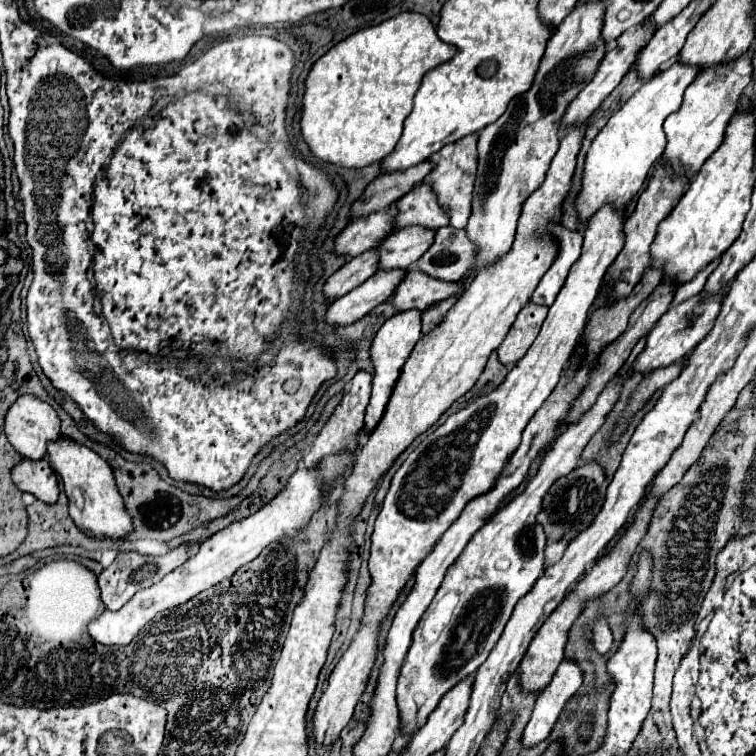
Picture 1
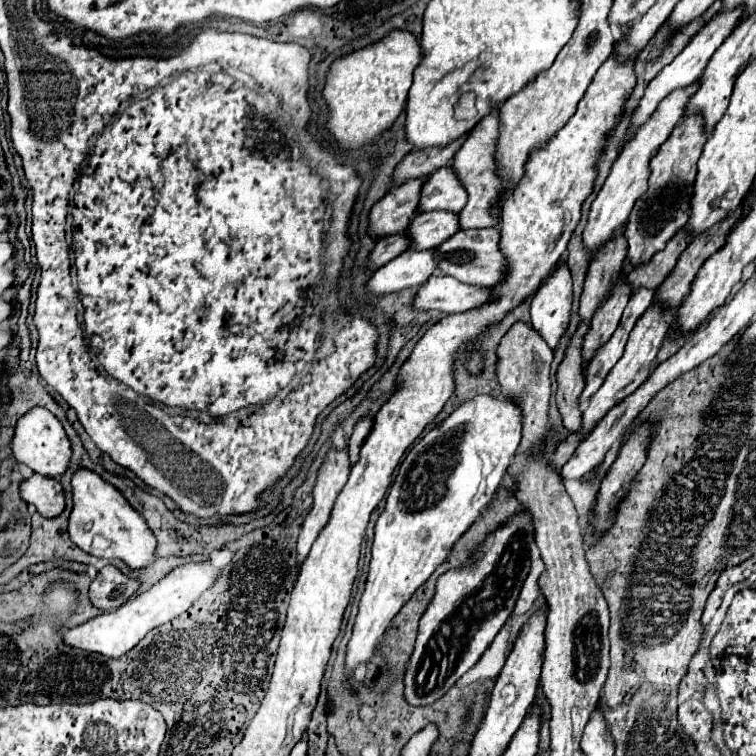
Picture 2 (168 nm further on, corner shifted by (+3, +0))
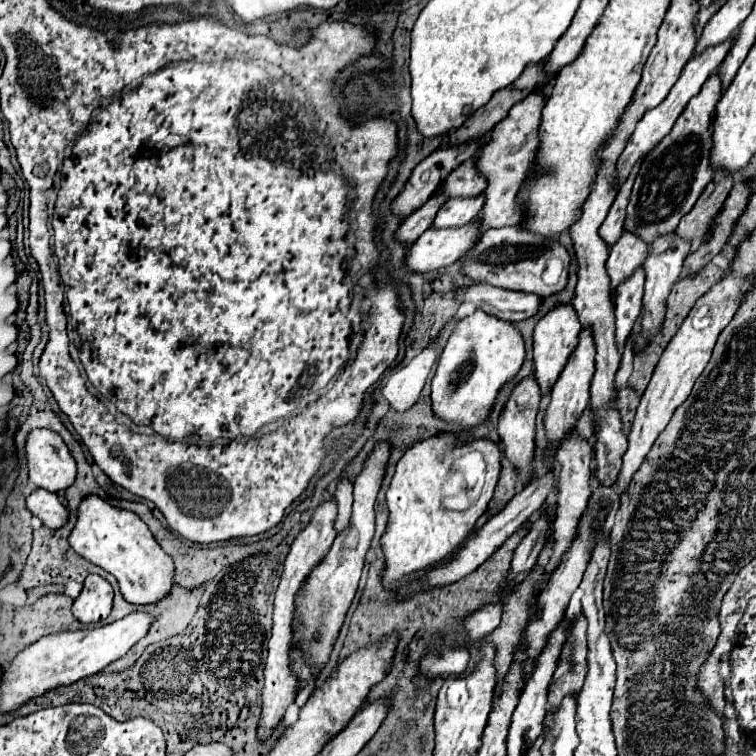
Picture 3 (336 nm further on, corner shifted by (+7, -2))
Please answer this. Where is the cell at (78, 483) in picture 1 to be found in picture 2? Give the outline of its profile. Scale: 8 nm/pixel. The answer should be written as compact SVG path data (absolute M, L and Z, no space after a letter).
M78 469L72 477L74 509L70 513L68 535L86 553L100 559L120 559L128 569L138 571L154 563L156 537L142 515L110 483L88 469Z

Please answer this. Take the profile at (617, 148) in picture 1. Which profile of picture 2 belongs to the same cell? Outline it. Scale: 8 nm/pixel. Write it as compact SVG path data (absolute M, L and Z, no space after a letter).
M740 5L740 7L736 7L736 9L722 11L722 13L714 15L714 17L692 37L692 41L684 47L684 51L682 51L670 65L666 65L666 67L658 73L658 77L654 77L654 79L650 81L650 85L646 87L644 97L642 97L642 101L640 101L640 107L638 107L638 109L634 111L634 115L632 115L632 127L630 127L628 139L632 139L632 135L634 135L634 131L638 129L638 125L642 125L644 121L650 119L650 115L654 113L654 109L658 107L658 103L660 103L668 93L672 93L674 89L688 87L688 85L692 85L696 79L702 77L702 73L704 73L704 69L706 69L710 57L716 53L716 49L722 45L722 41L724 41L724 39L734 31L734 27L738 25L740 17L744 15L742 11L744 11L744 7Z

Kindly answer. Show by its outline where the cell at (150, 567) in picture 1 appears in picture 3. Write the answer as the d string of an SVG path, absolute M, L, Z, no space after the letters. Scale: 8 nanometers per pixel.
M88 575L82 593L72 605L74 617L82 623L98 623L110 615L112 609L112 585L100 575Z

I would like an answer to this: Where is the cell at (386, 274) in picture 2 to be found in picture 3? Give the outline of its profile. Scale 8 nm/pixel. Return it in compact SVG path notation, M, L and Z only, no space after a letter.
M476 221L458 229L428 229L410 245L404 267L412 273L428 273L452 265L470 249L478 235Z

